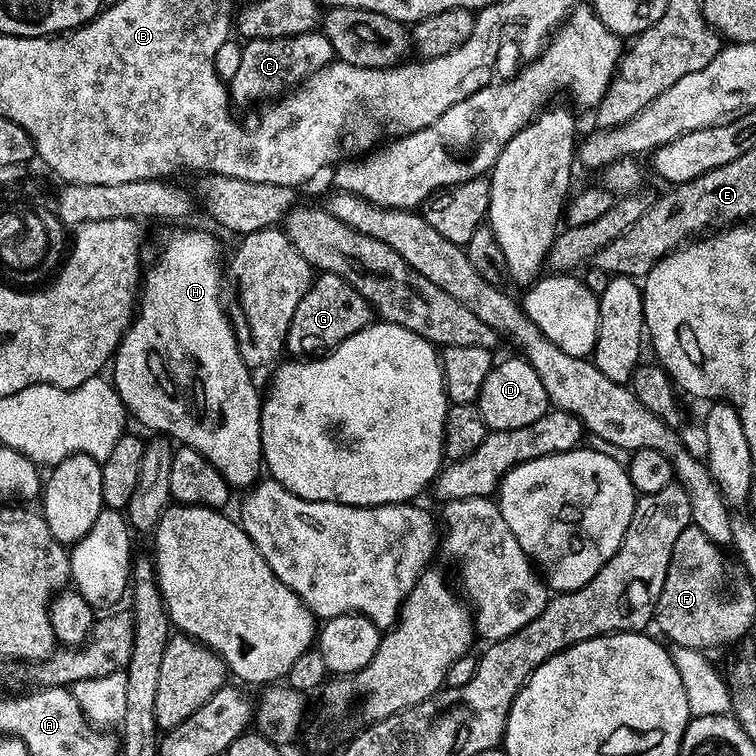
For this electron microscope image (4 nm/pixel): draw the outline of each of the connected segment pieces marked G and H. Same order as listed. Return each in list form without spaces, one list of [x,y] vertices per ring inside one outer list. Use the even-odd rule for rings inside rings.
[[[321,272],[313,279],[310,290],[298,302],[298,310],[294,310],[294,318],[290,318],[290,330],[286,334],[286,352],[292,358],[312,358],[317,354],[327,354],[346,338],[358,334],[358,330],[367,328],[373,323],[372,305],[354,290],[338,274]]]
[[[188,228],[185,232],[176,232],[172,237],[169,238],[168,241],[164,244],[164,249],[160,252],[160,257],[157,258],[156,261],[153,262],[152,265],[147,265],[146,271],[142,276],[142,287],[138,292],[138,311],[133,315],[132,323],[128,325],[127,330],[124,331],[124,336],[120,340],[120,345],[116,348],[114,353],[114,359],[110,364],[110,379],[113,384],[116,385],[116,392],[120,396],[121,402],[123,402],[125,409],[129,413],[132,412],[136,415],[136,420],[140,424],[145,424],[148,428],[153,428],[151,431],[156,434],[167,434],[173,441],[179,442],[185,448],[193,448],[194,450],[198,450],[198,454],[202,454],[207,458],[207,460],[215,466],[218,470],[218,474],[222,474],[222,478],[226,478],[226,482],[228,483],[229,489],[236,490],[236,488],[241,488],[241,490],[247,490],[253,485],[257,483],[261,479],[262,476],[262,461],[264,459],[264,451],[262,450],[262,438],[260,437],[260,405],[262,403],[261,393],[258,391],[256,393],[256,384],[252,381],[252,376],[254,376],[253,369],[249,368],[247,362],[242,358],[242,354],[238,350],[238,342],[236,341],[236,335],[234,334],[234,330],[232,329],[232,322],[228,318],[228,313],[226,311],[225,305],[222,303],[222,260],[220,264],[220,244],[215,240],[214,237],[211,236],[208,232],[199,232],[196,228]]]

